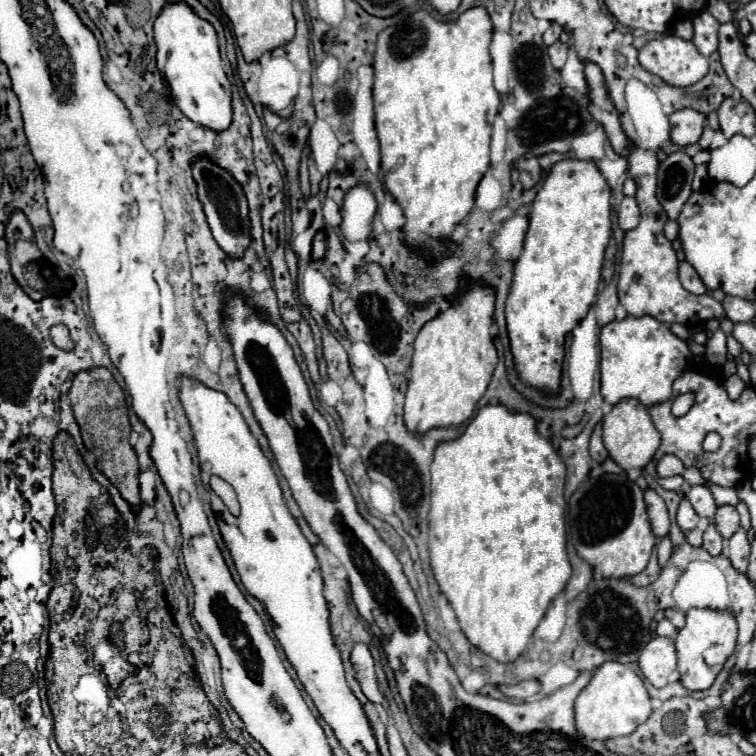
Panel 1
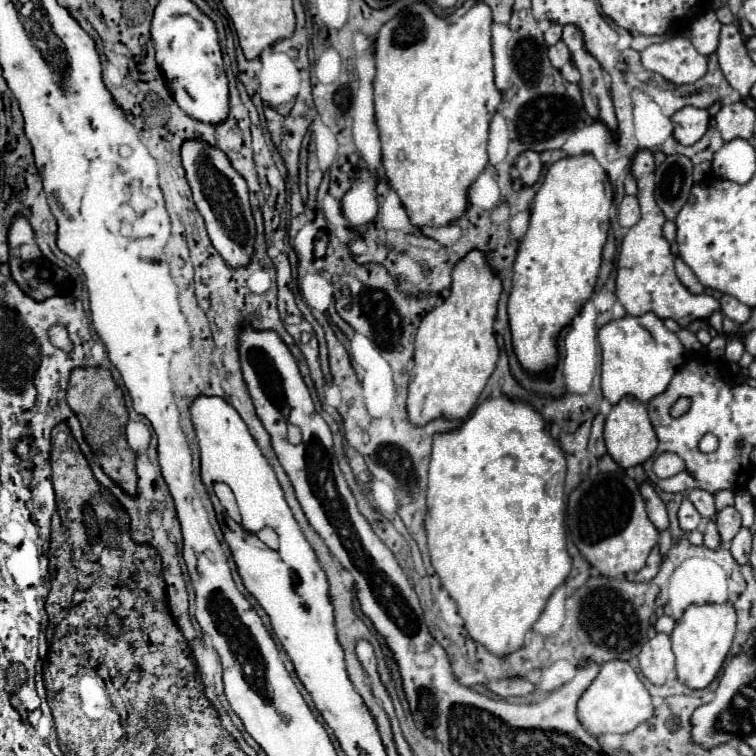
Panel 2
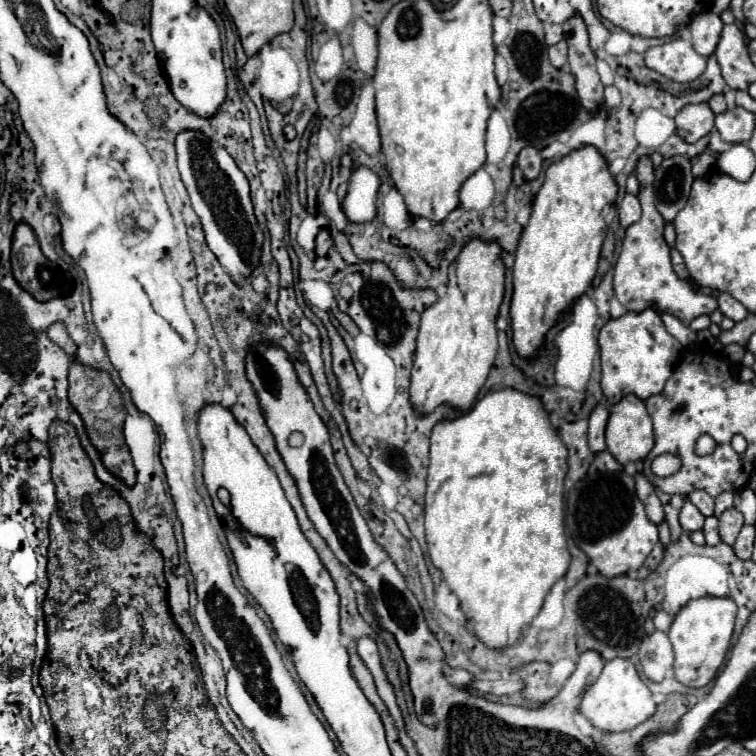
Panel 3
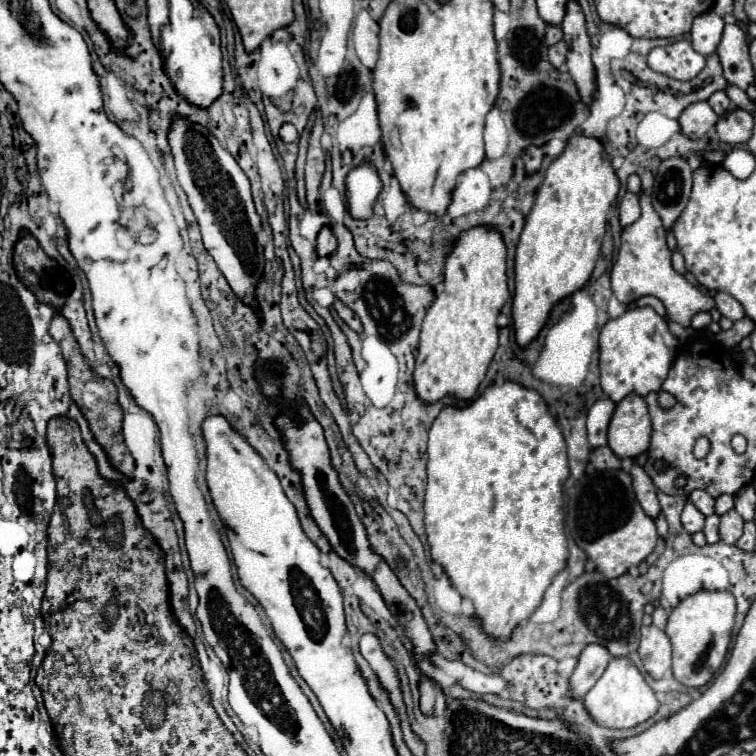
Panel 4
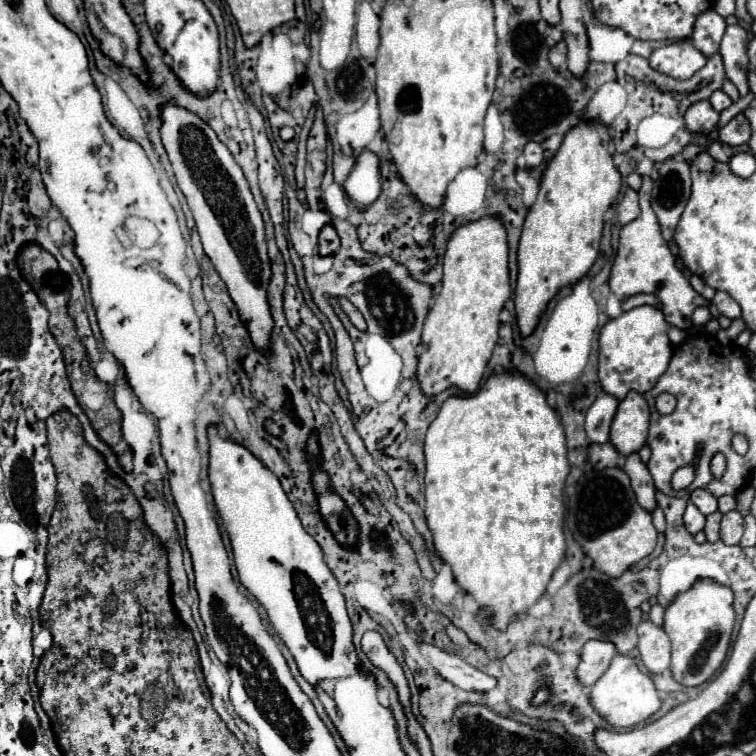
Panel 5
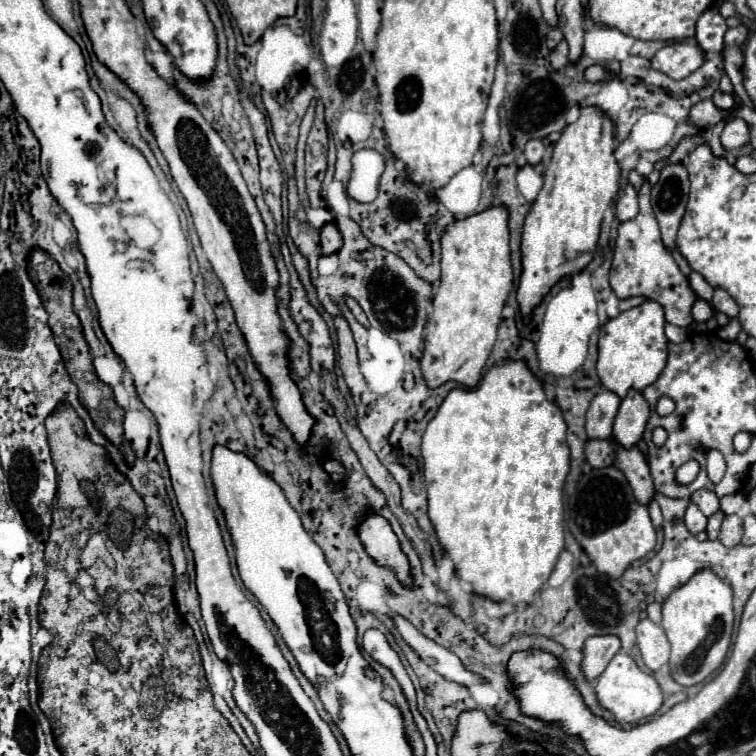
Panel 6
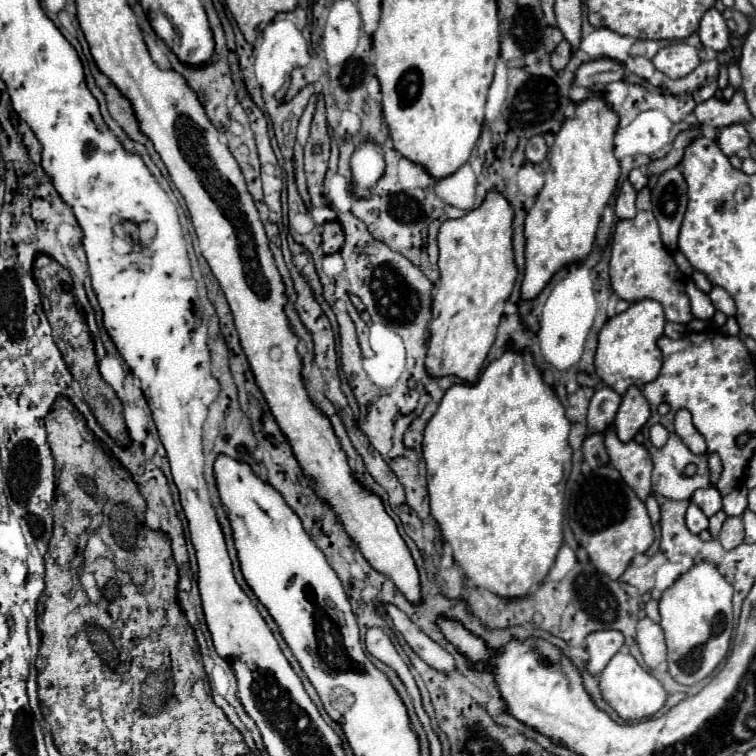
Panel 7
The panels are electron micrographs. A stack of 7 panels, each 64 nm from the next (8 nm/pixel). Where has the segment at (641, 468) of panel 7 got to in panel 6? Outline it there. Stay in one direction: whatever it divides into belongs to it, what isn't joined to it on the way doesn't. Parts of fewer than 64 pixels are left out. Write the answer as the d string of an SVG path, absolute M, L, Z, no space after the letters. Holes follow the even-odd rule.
M614 442L614 452L616 452L616 466L624 472L628 484L634 490L636 500L646 506L654 496L654 484L648 472L646 456L638 450L638 446L624 448L618 442Z

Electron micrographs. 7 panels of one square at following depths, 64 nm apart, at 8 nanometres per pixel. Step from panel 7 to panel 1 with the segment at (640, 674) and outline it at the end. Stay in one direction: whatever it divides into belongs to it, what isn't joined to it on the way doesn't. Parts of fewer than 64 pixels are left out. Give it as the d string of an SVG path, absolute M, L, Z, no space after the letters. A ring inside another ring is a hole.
M604 662L590 684L576 698L576 728L588 740L606 740L612 736L630 736L652 714L650 696L636 672L620 662Z

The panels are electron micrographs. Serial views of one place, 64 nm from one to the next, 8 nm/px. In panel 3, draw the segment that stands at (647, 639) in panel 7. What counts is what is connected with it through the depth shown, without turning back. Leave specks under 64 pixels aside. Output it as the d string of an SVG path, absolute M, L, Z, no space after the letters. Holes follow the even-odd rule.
M654 630L652 634L644 636L638 656L640 656L640 664L642 664L644 674L652 682L664 680L664 676L672 668L672 660L674 660L672 644L668 640L668 634L660 632L660 630Z

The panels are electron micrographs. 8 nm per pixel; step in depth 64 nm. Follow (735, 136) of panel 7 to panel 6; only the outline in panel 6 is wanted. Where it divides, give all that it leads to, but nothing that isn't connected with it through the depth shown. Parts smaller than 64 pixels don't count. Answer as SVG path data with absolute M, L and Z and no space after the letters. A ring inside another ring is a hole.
M740 118L730 120L730 122L724 126L720 140L722 140L722 146L724 146L726 150L742 148L742 146L744 146L744 144L748 144L748 140L750 140L748 124L746 124L744 120L740 120Z

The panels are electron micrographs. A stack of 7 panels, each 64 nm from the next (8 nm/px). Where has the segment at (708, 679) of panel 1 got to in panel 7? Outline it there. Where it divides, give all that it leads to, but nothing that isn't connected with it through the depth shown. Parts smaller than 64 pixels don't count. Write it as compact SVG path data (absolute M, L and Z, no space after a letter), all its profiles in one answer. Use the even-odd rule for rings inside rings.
M694 562L660 598L662 630L668 646L668 670L680 684L696 684L706 678L728 654L732 636L732 586L712 562Z

